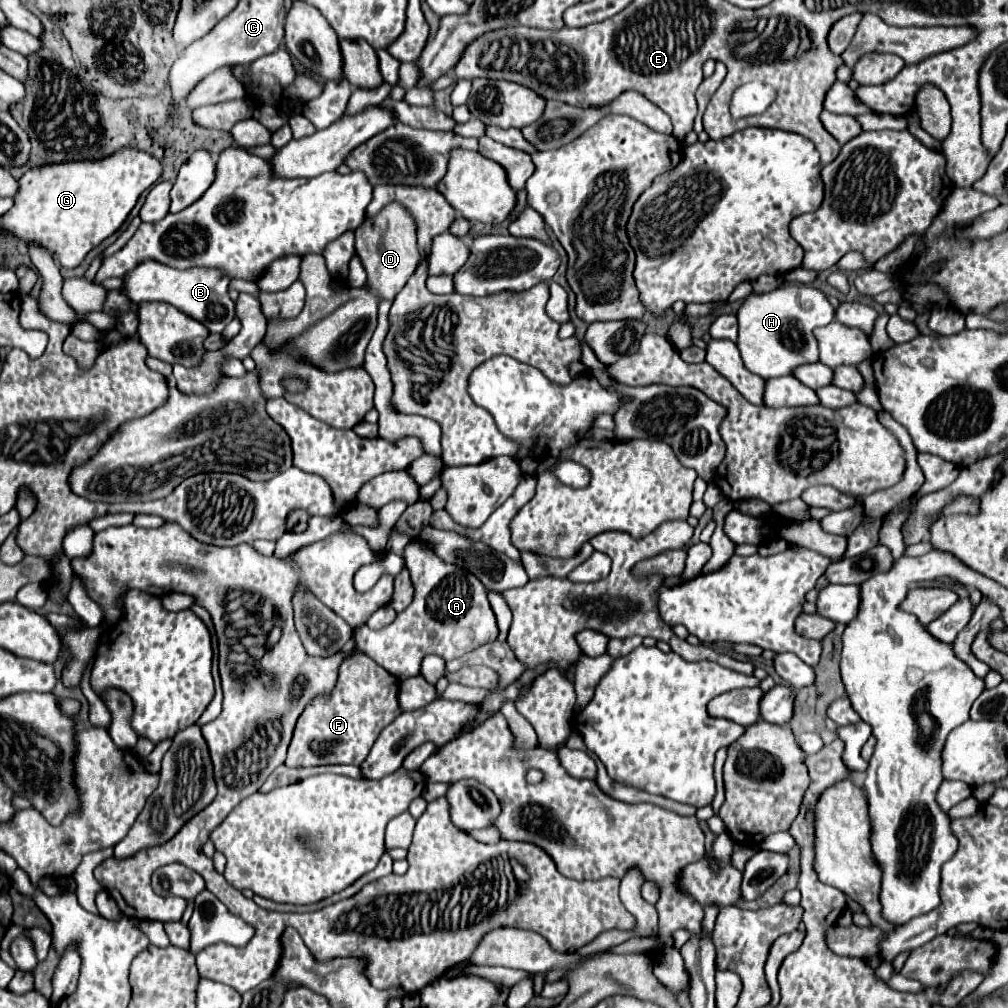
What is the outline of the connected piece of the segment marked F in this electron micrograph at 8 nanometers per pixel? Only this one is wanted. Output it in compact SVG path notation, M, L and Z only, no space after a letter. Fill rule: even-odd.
M355 654L339 666L339 678L331 692L313 698L297 720L287 750L287 766L321 766L321 764L353 764L361 766L375 738L399 714L397 704L399 680L379 668L367 654ZM319 746L319 752L315 748Z

